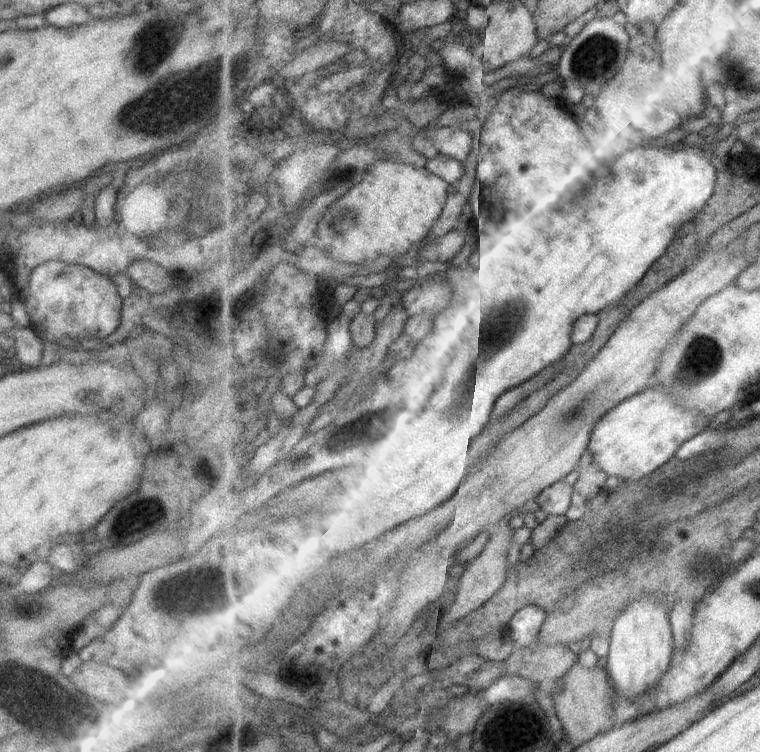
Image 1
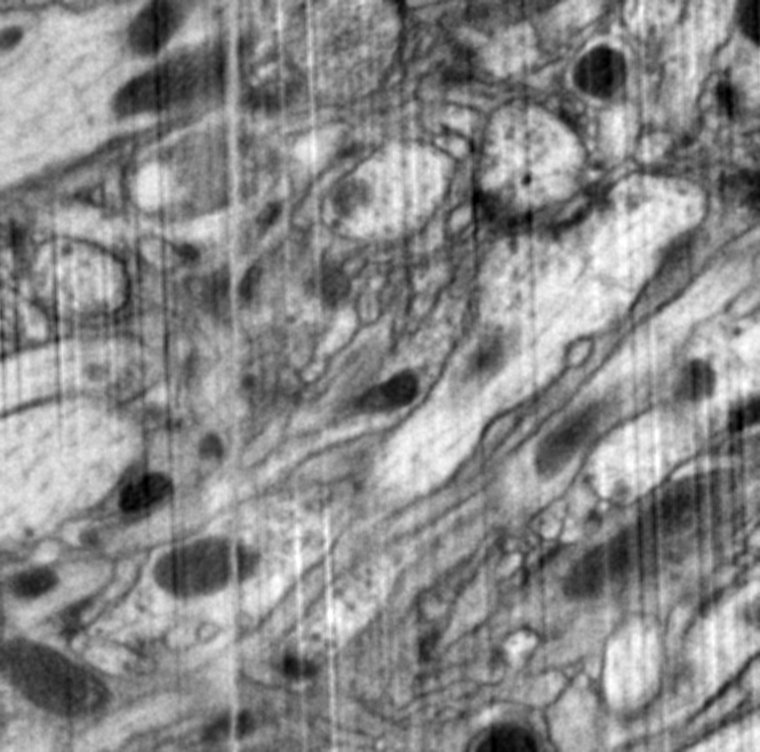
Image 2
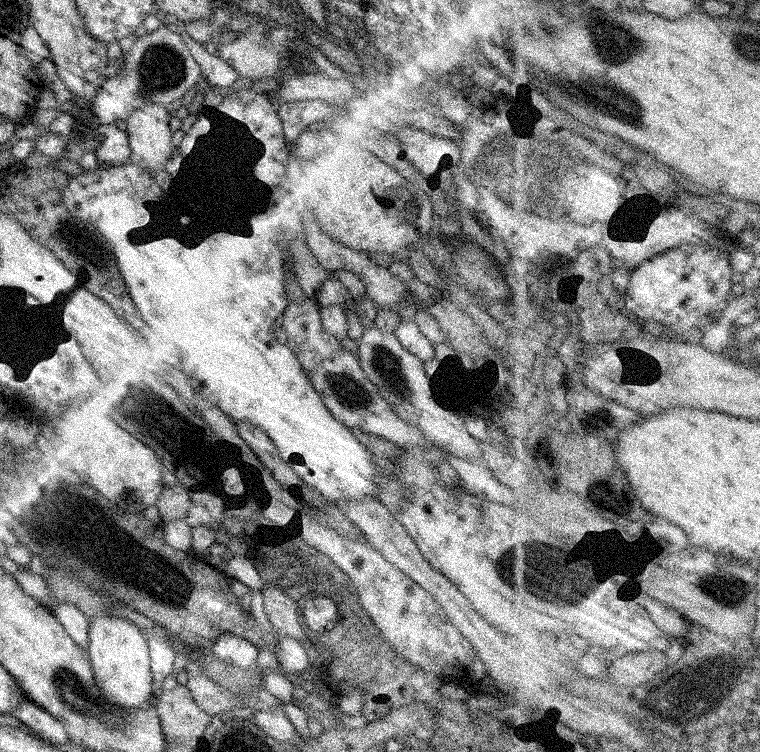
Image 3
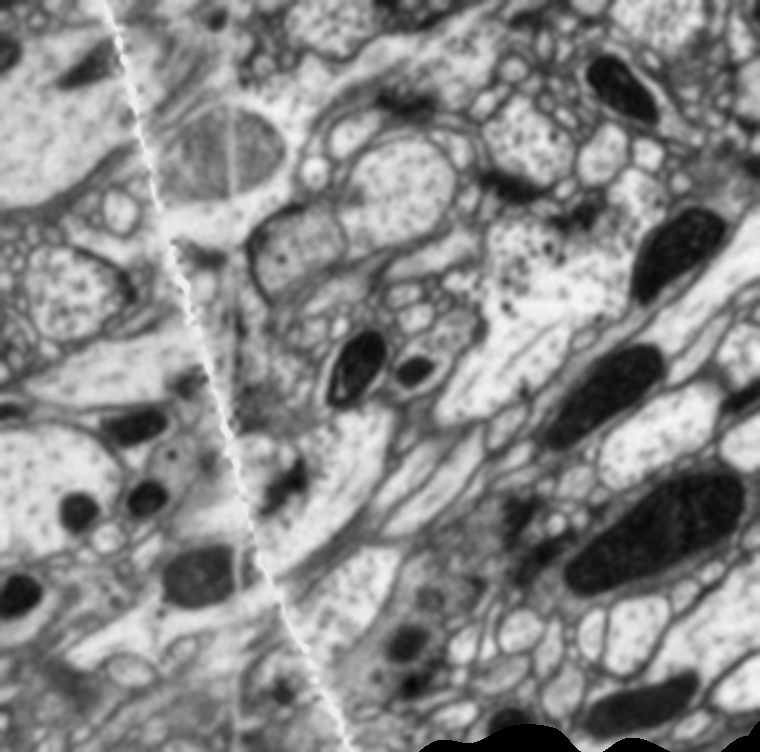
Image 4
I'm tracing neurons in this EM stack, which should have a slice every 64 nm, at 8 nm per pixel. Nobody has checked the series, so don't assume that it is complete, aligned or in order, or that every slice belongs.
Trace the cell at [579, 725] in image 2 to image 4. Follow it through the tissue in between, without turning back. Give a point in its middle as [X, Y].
[562, 699]

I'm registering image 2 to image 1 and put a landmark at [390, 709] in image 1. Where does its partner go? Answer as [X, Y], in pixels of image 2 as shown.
[387, 697]

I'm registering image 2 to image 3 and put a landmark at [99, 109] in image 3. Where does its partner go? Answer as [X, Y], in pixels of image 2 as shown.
[666, 115]

